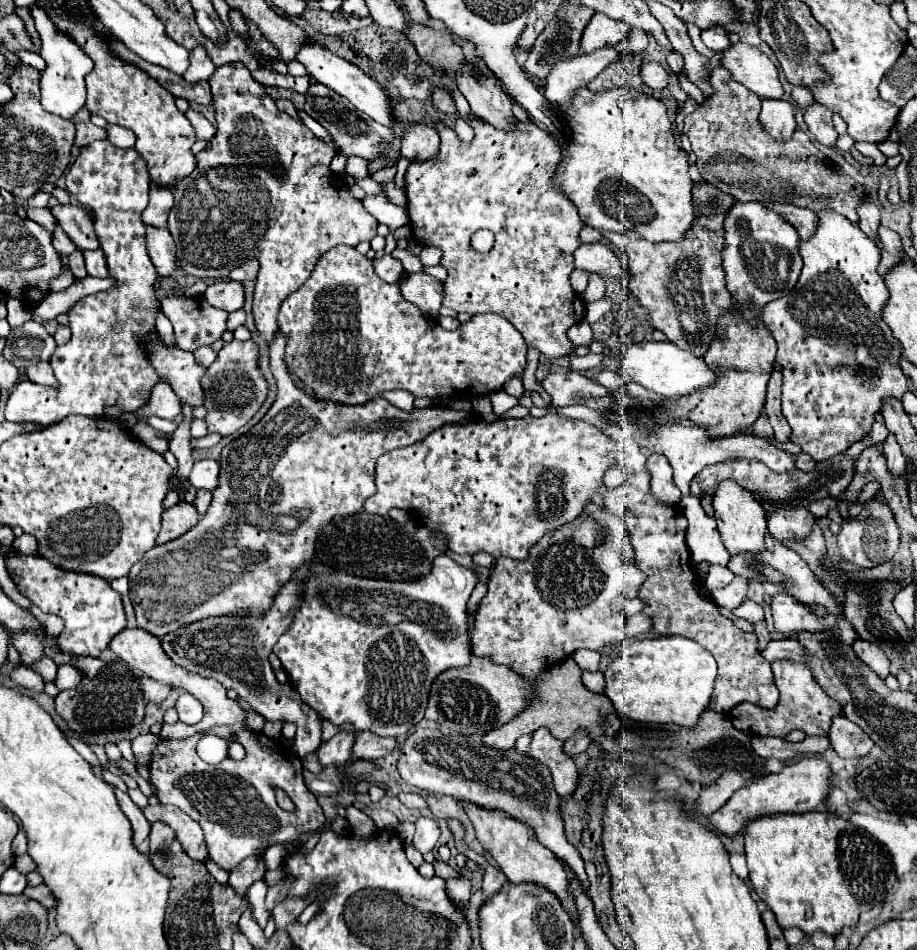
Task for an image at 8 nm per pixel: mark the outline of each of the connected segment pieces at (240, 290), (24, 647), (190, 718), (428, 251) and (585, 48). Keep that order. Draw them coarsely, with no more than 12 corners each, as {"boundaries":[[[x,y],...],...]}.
{"boundaries":[[[218,280],[204,298],[226,312],[244,306],[244,284]],[[34,630],[14,634],[24,664],[44,656],[44,636]],[[180,694],[174,708],[184,724],[202,720],[202,704]],[[424,246],[420,262],[424,266],[440,264],[442,252],[434,246]],[[594,14],[580,50],[592,52],[616,46],[626,38],[624,22]]]}

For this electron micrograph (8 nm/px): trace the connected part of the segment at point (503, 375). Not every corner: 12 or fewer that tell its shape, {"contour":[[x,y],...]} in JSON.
{"contour":[[334,246],[280,306],[320,400],[486,396],[522,376],[498,314],[448,332]]}

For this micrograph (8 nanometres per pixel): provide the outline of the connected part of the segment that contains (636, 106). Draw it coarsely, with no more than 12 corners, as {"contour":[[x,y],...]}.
{"contour":[[574,94],[552,184],[586,226],[678,242],[696,216],[666,106]]}

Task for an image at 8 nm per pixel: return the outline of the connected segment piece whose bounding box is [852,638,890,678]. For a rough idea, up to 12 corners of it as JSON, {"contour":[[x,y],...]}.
{"contour":[[860,638],[854,652],[880,678],[886,678],[890,662],[880,644]]}

